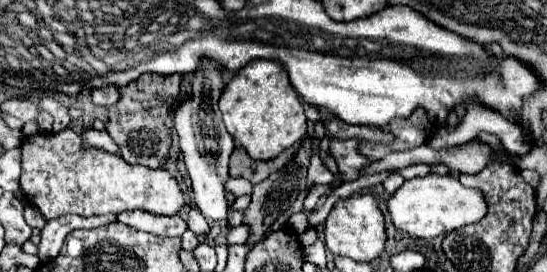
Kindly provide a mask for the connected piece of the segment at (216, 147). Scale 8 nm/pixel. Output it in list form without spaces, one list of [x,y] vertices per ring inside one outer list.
[[[203,62],[195,72],[193,80],[193,96],[179,104],[175,110],[175,128],[179,134],[179,146],[187,164],[187,172],[191,176],[193,200],[201,214],[213,222],[227,222],[229,200],[225,182],[229,180],[229,156],[235,148],[233,138],[227,134],[225,124],[221,120],[221,112],[217,108],[219,94],[223,92],[223,76],[213,62]]]

